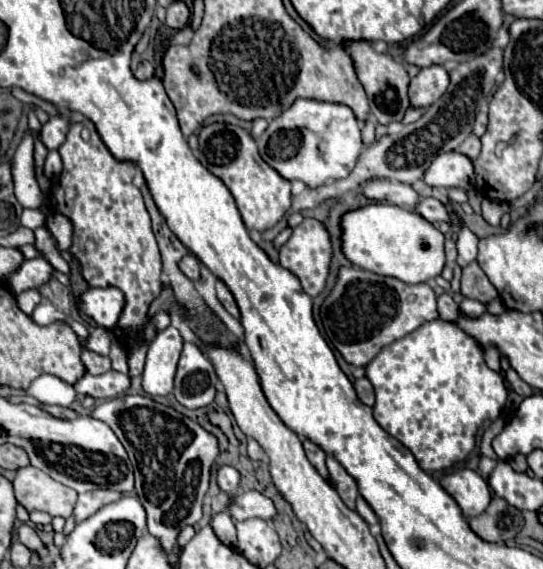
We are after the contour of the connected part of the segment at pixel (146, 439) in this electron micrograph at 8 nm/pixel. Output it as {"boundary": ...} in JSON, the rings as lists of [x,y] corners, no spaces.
{"boundary":[[[145,395],[109,399],[93,407],[91,417],[107,423],[129,453],[135,469],[135,489],[147,511],[149,533],[155,535],[161,541],[161,549],[169,553],[177,543],[179,531],[201,519],[201,503],[209,487],[211,465],[219,455],[217,439],[199,423]]]}

